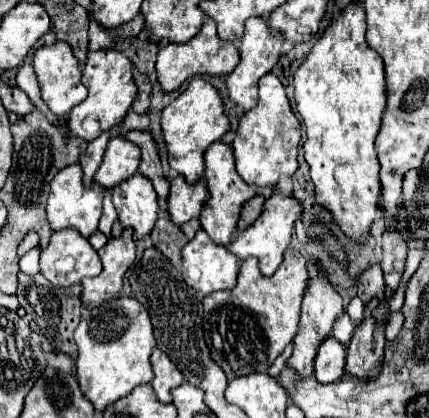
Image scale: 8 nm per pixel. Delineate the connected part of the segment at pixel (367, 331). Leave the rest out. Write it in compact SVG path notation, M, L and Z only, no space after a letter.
M363 318L347 346L345 372L363 380L375 378L375 374L379 374L379 362L383 362L383 350L383 330L375 326L373 318Z

